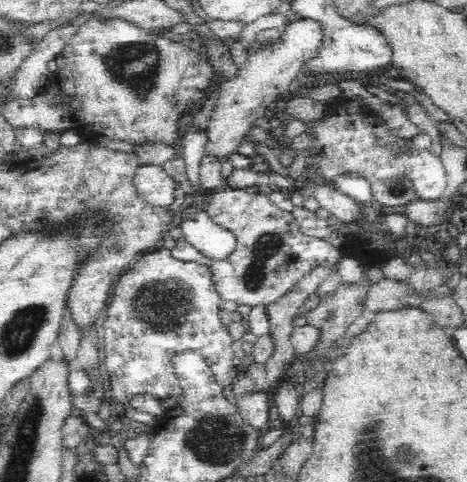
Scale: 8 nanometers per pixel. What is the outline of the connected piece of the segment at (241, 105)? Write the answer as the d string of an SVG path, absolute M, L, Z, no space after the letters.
M292 18L281 30L281 39L272 46L250 48L241 59L240 74L222 84L216 106L210 112L205 129L204 157L224 161L228 156L237 153L250 130L256 127L256 120L266 114L268 106L287 95L303 62L315 53L323 38L321 26L312 18Z

